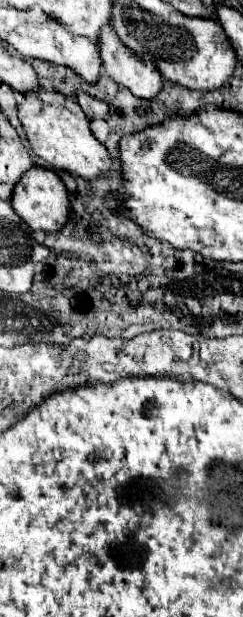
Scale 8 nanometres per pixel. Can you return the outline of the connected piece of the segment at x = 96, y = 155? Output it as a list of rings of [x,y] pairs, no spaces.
[[[40,87],[40,91],[28,91],[28,95],[24,93],[24,101],[18,105],[18,119],[32,151],[54,169],[62,169],[86,179],[96,179],[100,173],[110,173],[110,155],[106,147],[92,135],[88,117],[72,97],[46,87]]]

